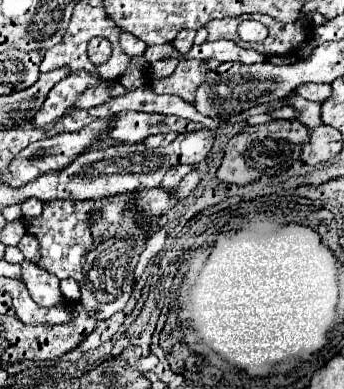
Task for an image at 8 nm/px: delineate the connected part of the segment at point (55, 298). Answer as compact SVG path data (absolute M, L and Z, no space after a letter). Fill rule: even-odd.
M23 262L23 282L31 294L31 298L39 304L39 306L57 306L61 304L65 298L59 290L59 278L55 278L53 274L41 270L37 264L33 262Z

